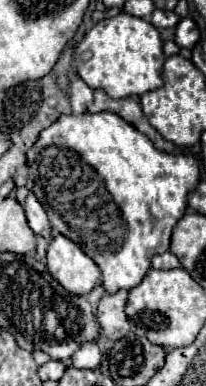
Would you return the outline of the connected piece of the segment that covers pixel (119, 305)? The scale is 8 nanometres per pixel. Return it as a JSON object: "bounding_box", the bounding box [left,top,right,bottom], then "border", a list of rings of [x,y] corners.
{"bounding_box":[98,290,130,340],"border":[[[118,290],[116,294],[106,294],[100,298],[98,302],[98,312],[100,312],[100,326],[102,332],[106,332],[106,336],[110,340],[120,340],[128,334],[130,326],[124,314],[124,304],[126,304],[126,290]]]}

